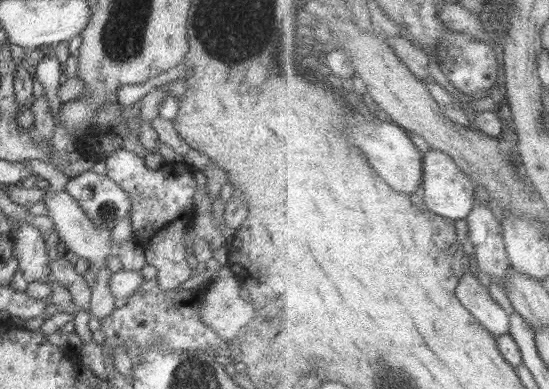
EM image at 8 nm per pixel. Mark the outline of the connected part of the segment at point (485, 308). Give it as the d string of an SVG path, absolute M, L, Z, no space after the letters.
M468 274L458 289L460 300L492 333L511 333L512 315L492 297L490 289L480 283L476 274Z

